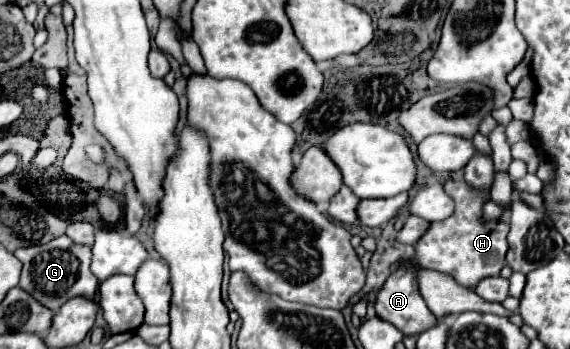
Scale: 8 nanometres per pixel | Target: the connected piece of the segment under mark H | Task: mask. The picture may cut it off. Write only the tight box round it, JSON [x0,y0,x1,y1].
[416,183,508,287]

